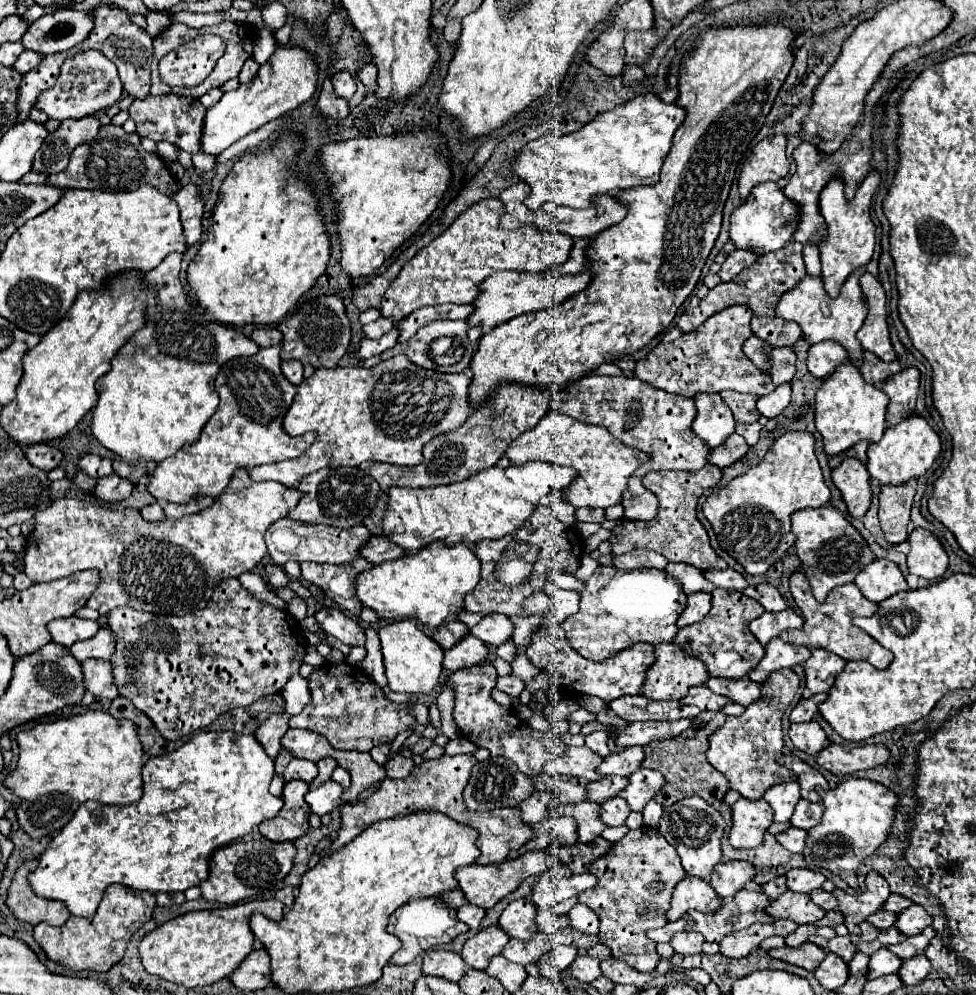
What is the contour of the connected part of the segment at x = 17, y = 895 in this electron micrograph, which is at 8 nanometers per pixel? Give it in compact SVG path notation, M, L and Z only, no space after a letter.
M37 858L25 860L19 866L19 870L13 876L13 884L9 888L7 906L19 920L31 924L47 922L53 926L61 926L71 916L71 912L67 912L67 908L63 908L59 900L43 900L41 896L35 896L35 892L31 892L31 886L27 884L27 876L35 870L35 864L39 864Z

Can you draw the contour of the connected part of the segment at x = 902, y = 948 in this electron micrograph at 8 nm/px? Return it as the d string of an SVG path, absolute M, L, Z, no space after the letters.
M929 926L929 928L925 928L921 934L909 936L909 938L903 940L903 944L895 944L895 946L891 946L889 950L891 950L893 954L897 954L901 960L909 960L909 958L913 958L913 956L917 956L917 954L923 954L923 948L927 948L927 944L929 944L933 938L935 938L935 928Z

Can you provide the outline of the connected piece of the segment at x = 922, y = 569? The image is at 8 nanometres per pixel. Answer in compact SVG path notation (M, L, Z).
M913 528L909 534L909 546L907 566L911 574L927 580L937 580L945 574L947 552L929 530Z

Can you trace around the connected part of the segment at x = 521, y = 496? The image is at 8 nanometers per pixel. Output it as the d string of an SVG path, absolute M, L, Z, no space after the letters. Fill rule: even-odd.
M527 462L525 466L509 466L509 468L505 468L505 470L493 466L493 468L483 470L483 472L475 474L475 476L463 480L463 482L455 482L455 484L447 484L447 486L433 486L433 488L399 488L399 486L397 486L397 488L391 488L391 490L389 490L387 512L385 512L385 518L383 518L383 532L385 532L385 536L387 536L391 542L399 544L403 550L421 550L421 548L425 548L427 544L431 544L431 542L435 542L435 540L443 540L443 542L447 542L447 544L459 544L459 542L477 544L479 540L499 540L499 538L503 538L503 536L507 536L507 534L517 532L519 528L523 528L523 524L525 524L525 520L531 516L531 512L533 512L539 504L549 502L549 494L551 494L551 492L565 492L565 488L567 488L573 480L575 480L575 468L563 468L563 466L555 466L555 464L547 464L547 462Z

